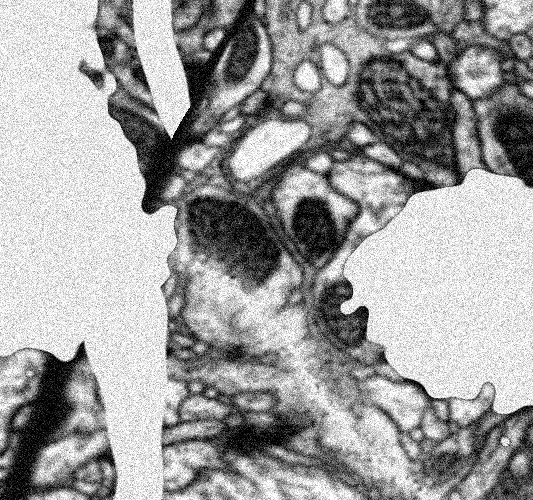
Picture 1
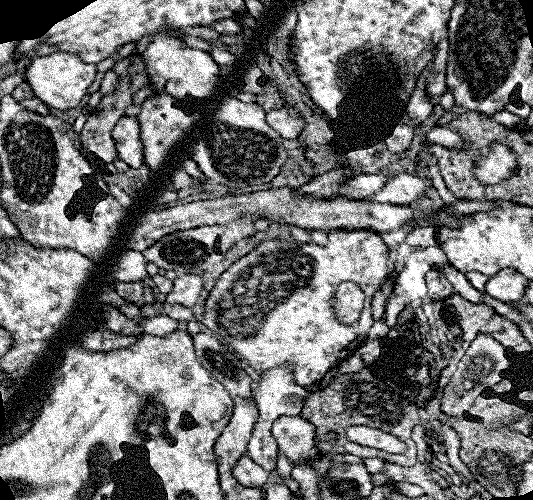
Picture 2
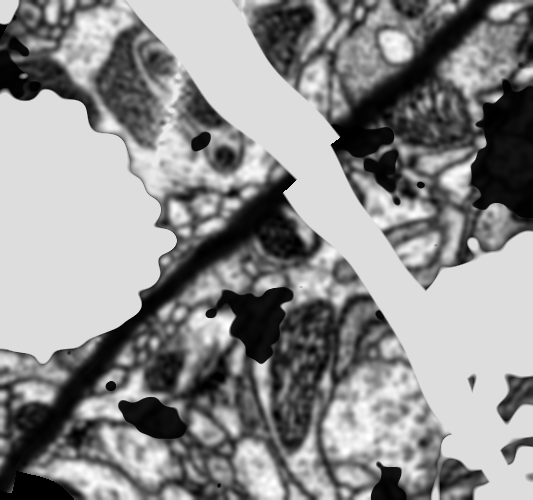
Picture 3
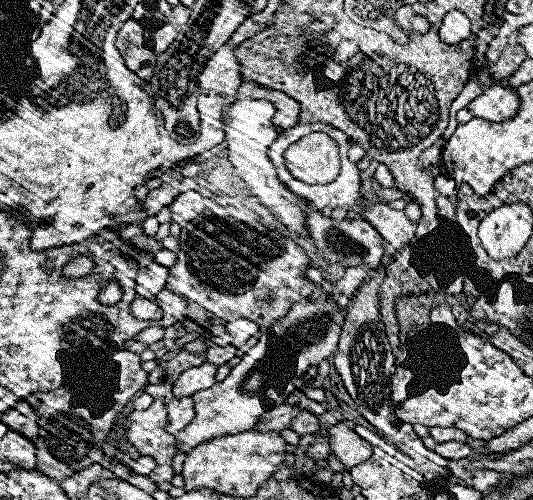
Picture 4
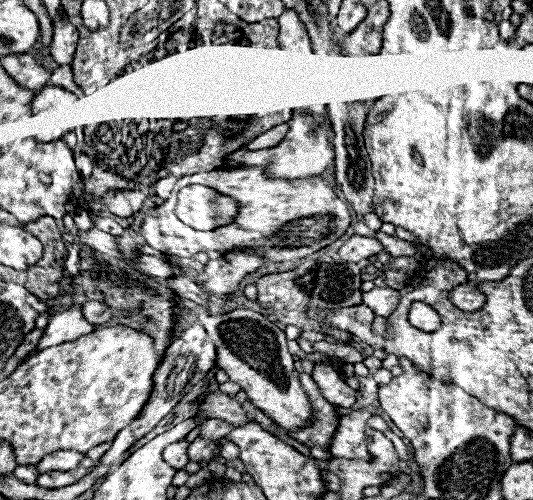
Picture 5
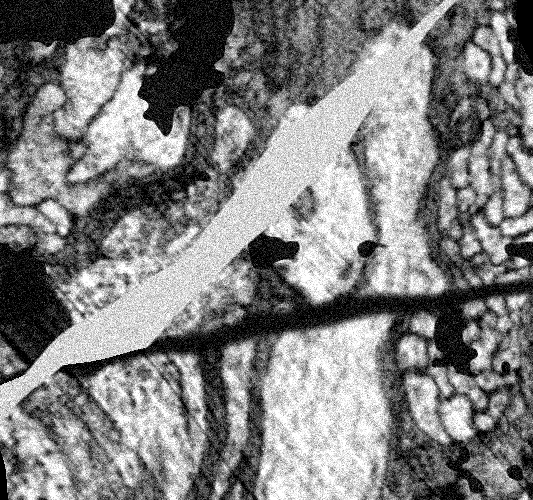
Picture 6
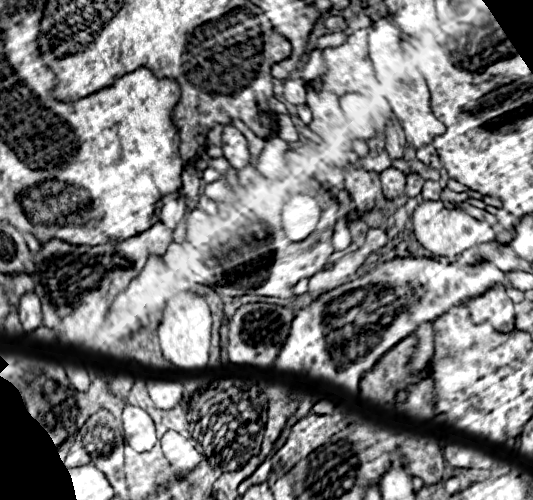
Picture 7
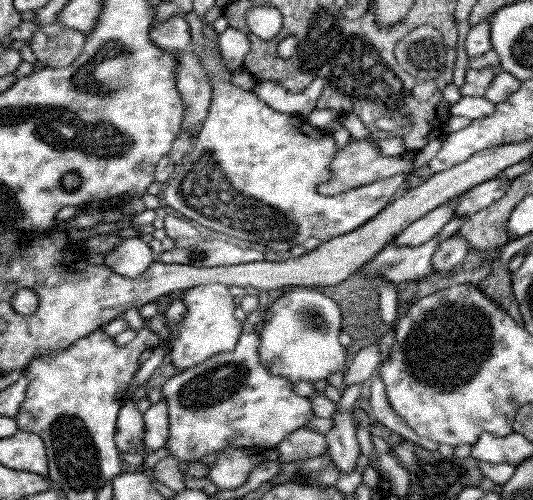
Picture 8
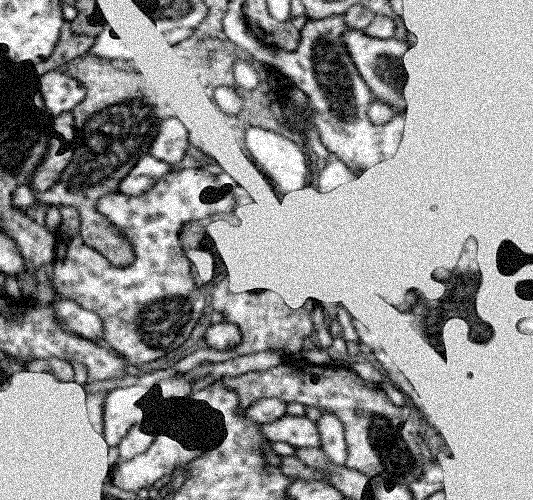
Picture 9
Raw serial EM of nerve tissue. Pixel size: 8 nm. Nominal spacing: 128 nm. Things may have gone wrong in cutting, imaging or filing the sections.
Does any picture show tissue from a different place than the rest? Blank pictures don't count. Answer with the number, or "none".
6

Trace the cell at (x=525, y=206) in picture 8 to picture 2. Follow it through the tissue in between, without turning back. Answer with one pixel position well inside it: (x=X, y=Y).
(x=443, y=135)

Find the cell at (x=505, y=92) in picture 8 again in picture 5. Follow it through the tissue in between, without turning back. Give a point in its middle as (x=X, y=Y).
(x=23, y=68)

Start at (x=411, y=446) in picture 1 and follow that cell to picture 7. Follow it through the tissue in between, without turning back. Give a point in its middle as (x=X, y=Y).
(x=522, y=280)

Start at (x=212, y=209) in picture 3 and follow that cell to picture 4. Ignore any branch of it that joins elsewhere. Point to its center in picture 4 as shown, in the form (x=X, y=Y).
(x=165, y=195)

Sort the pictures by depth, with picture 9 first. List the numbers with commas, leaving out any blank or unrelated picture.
9, 1, 7, 3, 4, 5, 2, 8

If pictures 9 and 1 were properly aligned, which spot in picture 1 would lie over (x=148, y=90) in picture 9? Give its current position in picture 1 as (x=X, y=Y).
(x=367, y=74)

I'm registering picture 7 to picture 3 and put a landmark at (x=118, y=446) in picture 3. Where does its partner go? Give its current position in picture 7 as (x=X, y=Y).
(x=414, y=113)

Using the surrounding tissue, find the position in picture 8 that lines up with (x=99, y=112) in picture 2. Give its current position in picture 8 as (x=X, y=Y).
(x=144, y=460)

